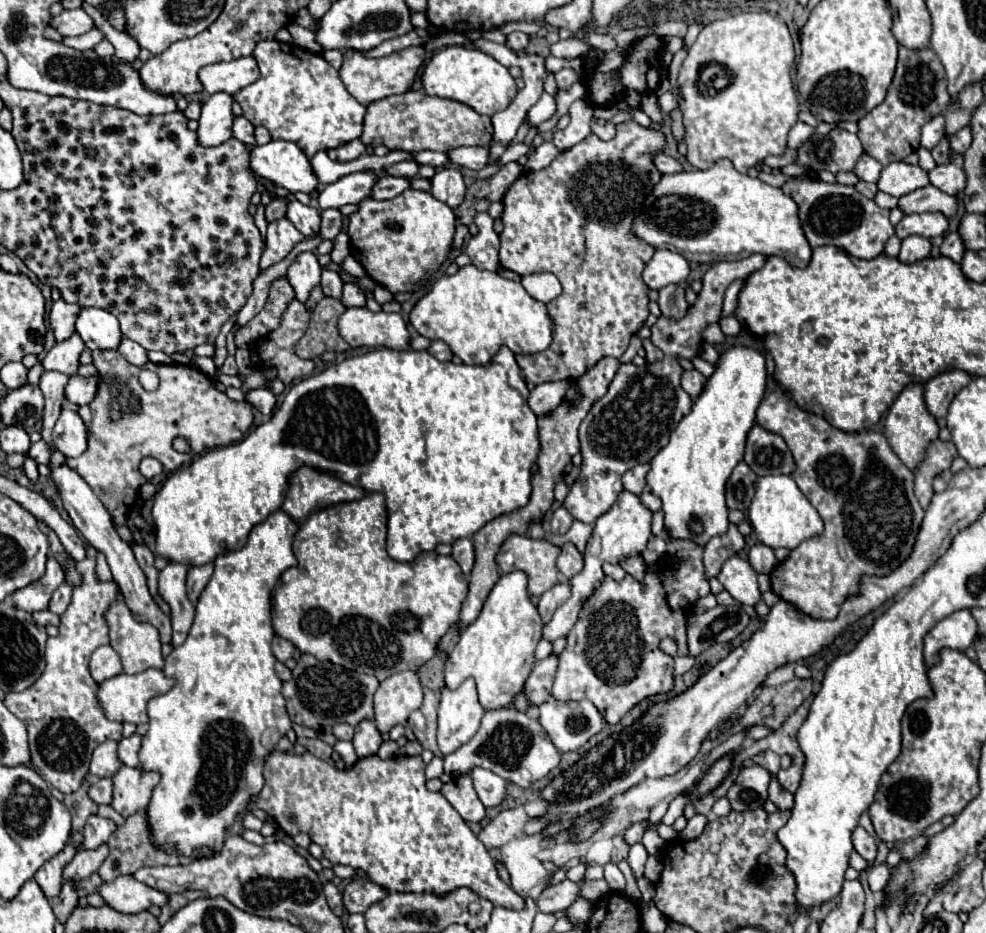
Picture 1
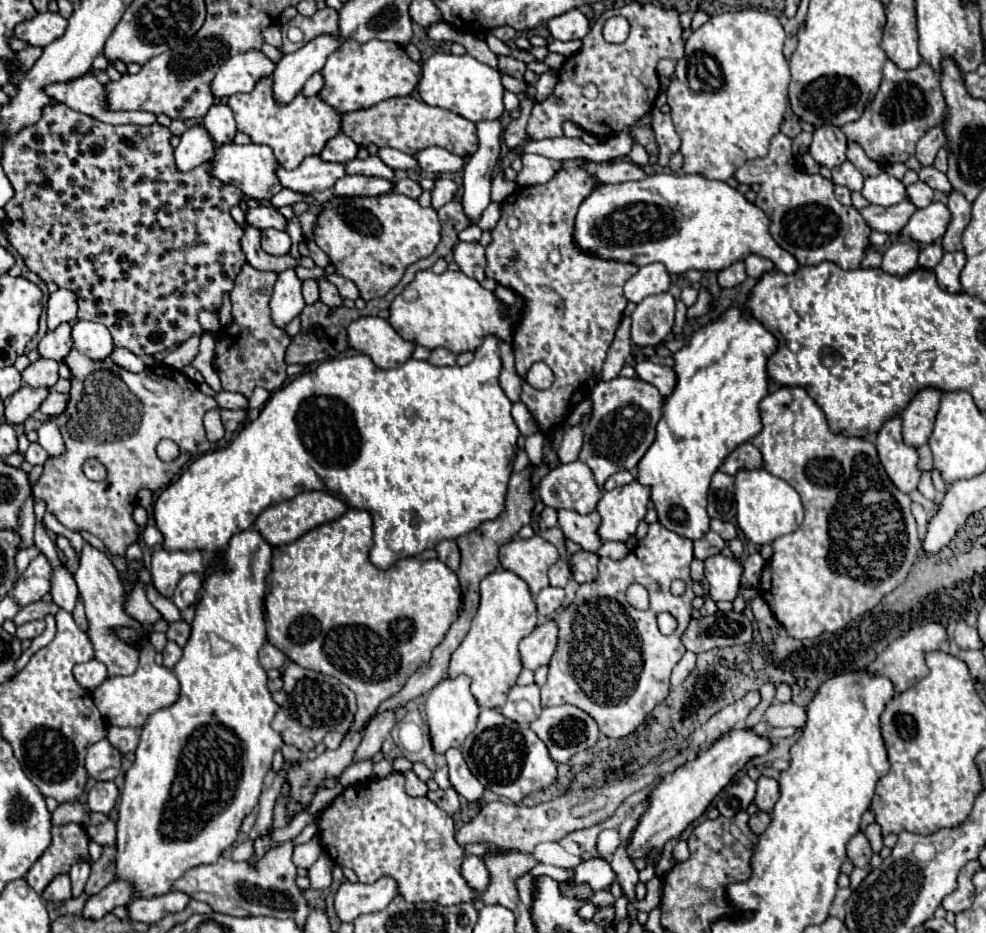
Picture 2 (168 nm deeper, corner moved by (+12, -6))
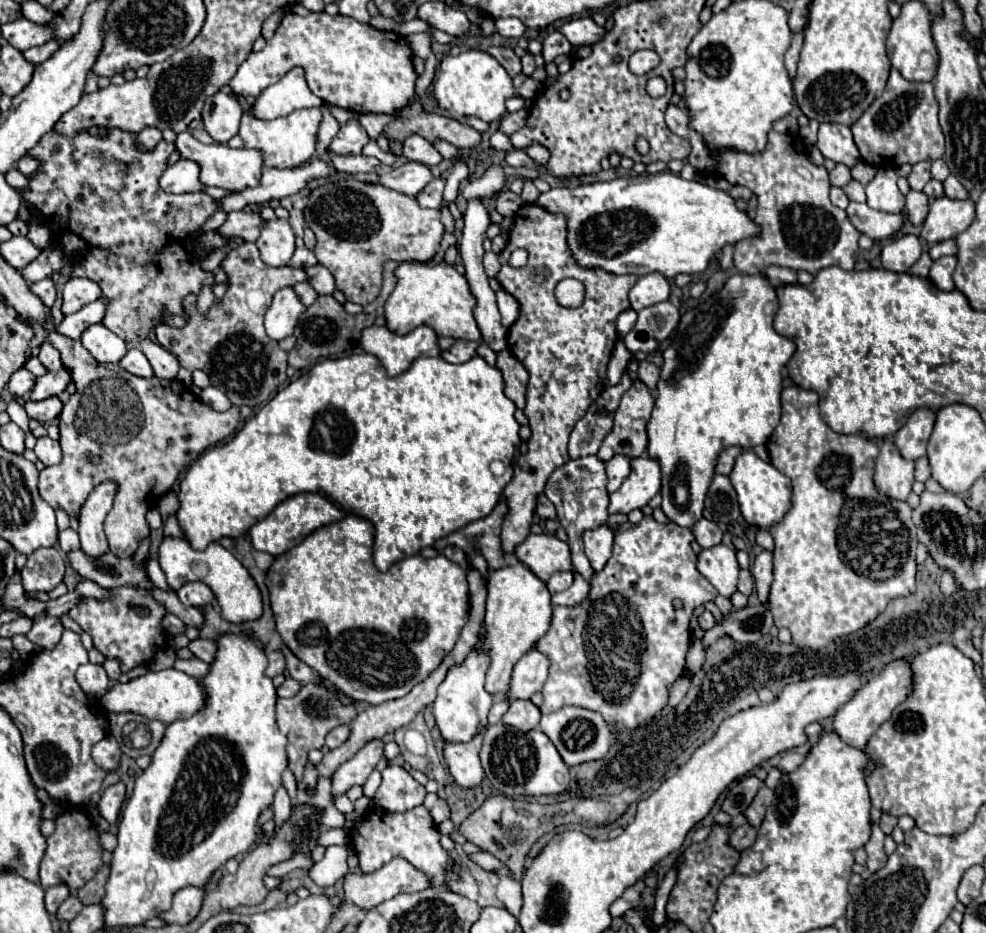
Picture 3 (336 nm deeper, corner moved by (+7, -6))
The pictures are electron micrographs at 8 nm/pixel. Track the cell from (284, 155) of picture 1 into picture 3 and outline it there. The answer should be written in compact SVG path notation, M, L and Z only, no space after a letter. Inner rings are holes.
M191 132L179 134L175 140L175 148L179 150L183 160L191 160L199 164L201 168L201 182L205 186L217 186L225 190L243 190L247 186L257 186L261 178L261 164L263 158L257 150L247 150L247 148L229 148L227 144L201 144L191 136Z

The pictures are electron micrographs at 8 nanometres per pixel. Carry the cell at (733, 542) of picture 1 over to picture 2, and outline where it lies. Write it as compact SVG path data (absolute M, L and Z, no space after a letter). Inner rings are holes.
M710 530L702 540L694 542L694 558L698 558L698 560L704 562L708 556L720 554L724 546L726 546L726 542L720 538L720 534L716 534L716 532Z

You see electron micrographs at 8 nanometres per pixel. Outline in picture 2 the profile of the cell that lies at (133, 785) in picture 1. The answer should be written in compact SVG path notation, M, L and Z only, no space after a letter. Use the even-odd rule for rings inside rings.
M108 818L104 824L86 826L86 832L88 832L88 838L94 840L96 844L100 844L100 846L114 844L116 842L116 820Z

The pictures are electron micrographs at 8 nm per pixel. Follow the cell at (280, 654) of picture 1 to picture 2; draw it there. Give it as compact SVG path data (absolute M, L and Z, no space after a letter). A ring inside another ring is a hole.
M264 644L264 648L260 650L260 664L264 670L272 670L272 668L282 668L284 666L286 656L272 644Z

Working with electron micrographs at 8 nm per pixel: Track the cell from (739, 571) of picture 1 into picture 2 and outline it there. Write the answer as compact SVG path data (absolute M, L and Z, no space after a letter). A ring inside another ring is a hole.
M716 554L706 558L706 580L710 584L710 598L712 600L728 600L734 602L734 598L740 592L740 578L742 578L742 566L738 560L728 558L724 554Z

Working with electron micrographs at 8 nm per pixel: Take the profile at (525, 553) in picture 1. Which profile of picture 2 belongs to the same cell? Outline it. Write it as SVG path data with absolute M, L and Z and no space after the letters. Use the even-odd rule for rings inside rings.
M540 536L510 540L500 546L502 568L518 574L528 584L532 596L548 586L548 568L558 560L558 556L558 550Z

